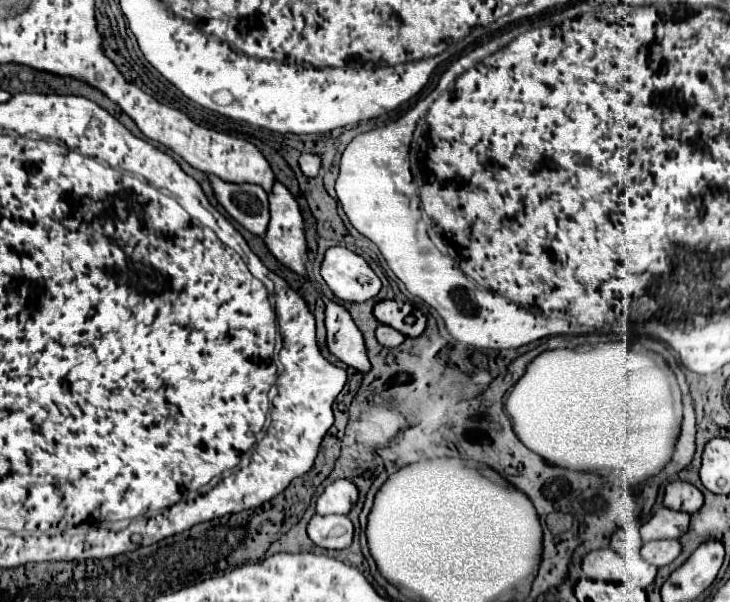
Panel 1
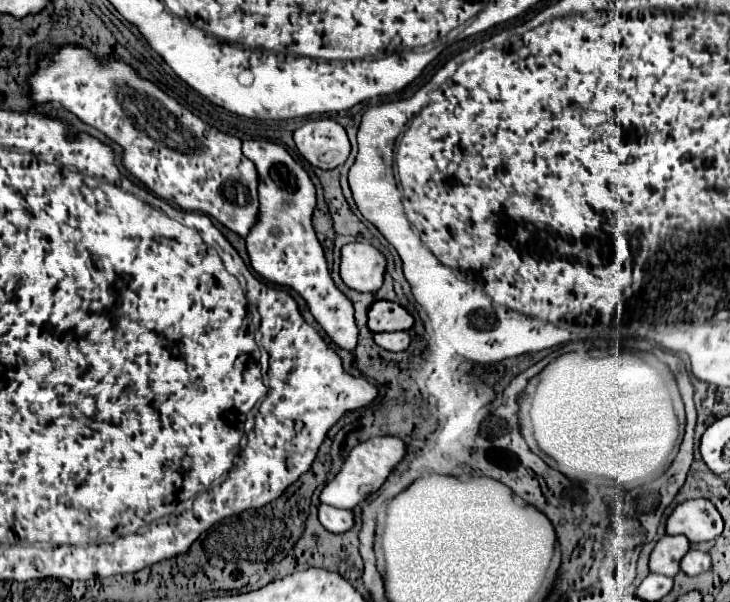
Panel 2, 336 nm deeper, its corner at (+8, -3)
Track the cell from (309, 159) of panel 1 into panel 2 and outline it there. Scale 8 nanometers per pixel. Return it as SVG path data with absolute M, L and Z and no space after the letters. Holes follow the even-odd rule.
M308 121L294 131L294 143L300 155L314 167L336 169L350 155L346 131L336 121Z

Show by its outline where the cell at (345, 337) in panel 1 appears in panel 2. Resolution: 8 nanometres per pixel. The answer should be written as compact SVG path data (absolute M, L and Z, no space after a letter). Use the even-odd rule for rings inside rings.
M244 141L242 151L256 165L260 193L258 221L246 237L246 249L252 269L270 283L294 289L308 303L310 313L326 331L326 335L338 347L352 351L358 341L354 309L350 299L334 285L326 269L324 251L312 229L312 211L316 203L312 203L314 199L310 197L316 195L316 189L308 173L290 157L290 153L282 145L270 141Z

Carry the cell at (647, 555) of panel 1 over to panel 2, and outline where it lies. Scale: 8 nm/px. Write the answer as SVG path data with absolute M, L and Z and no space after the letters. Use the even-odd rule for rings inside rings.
M690 549L688 555L682 557L680 567L682 567L682 573L686 573L686 575L700 575L710 569L710 555L702 553L698 549Z

